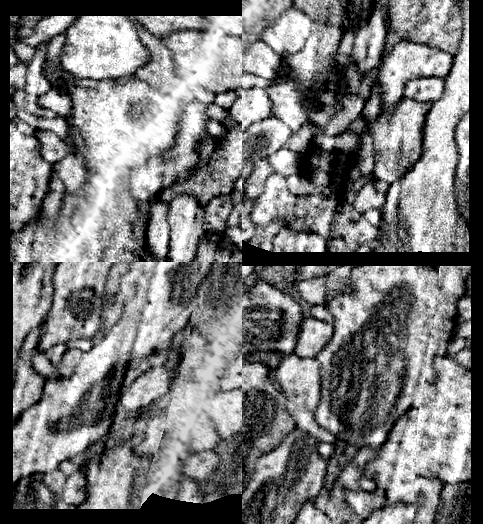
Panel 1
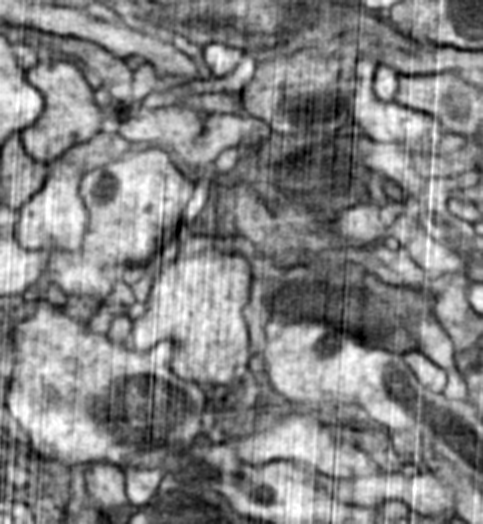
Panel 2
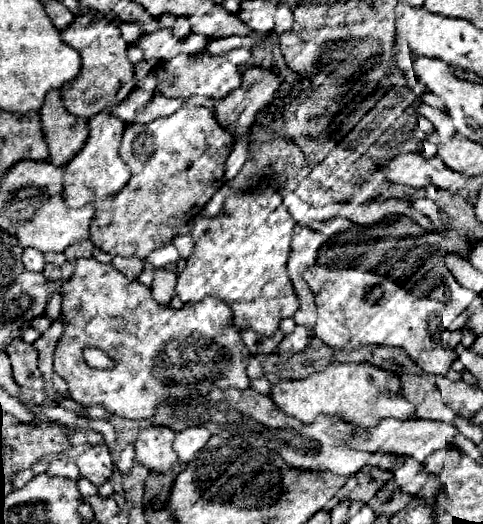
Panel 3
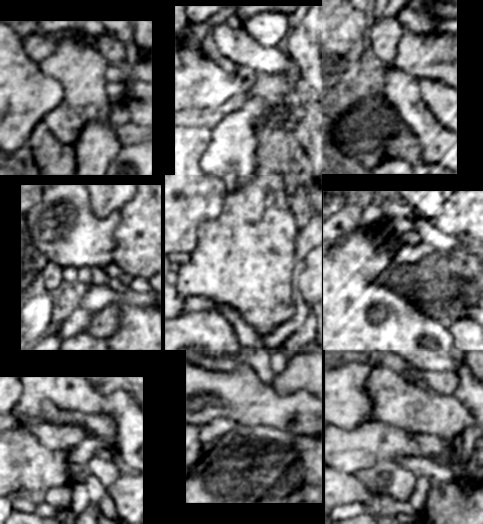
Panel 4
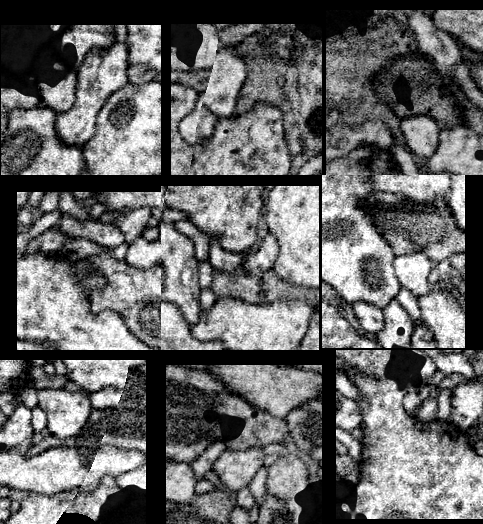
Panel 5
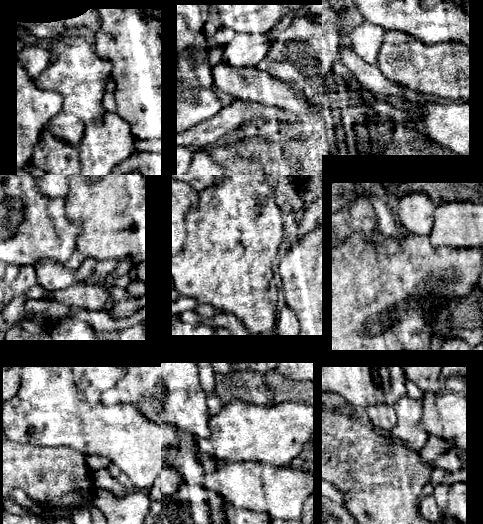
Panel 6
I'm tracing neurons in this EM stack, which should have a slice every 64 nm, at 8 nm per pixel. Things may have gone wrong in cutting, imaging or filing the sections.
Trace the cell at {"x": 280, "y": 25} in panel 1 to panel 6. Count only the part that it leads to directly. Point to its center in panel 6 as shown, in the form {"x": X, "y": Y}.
{"x": 416, "y": 214}

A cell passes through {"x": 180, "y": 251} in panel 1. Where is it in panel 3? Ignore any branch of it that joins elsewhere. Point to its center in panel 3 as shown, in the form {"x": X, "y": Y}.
{"x": 238, "y": 111}

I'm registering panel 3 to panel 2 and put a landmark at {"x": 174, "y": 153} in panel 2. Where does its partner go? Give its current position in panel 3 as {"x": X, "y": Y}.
{"x": 214, "y": 109}

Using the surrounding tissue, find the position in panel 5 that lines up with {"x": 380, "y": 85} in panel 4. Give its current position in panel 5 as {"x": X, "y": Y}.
{"x": 417, "y": 41}

